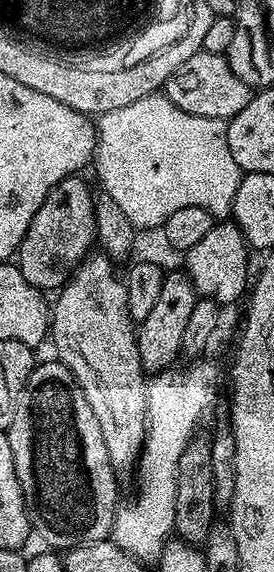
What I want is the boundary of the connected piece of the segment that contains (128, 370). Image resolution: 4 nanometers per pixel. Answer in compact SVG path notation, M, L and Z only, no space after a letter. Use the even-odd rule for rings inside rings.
M106 254L88 255L87 259L75 269L70 280L58 289L59 296L53 300L53 311L49 316L49 336L55 339L55 352L60 364L67 367L73 378L81 386L97 422L101 422L101 438L109 450L109 462L117 474L134 473L139 463L146 430L147 383L143 363L139 357L137 328L133 323L127 305L126 283L115 273L116 265Z

